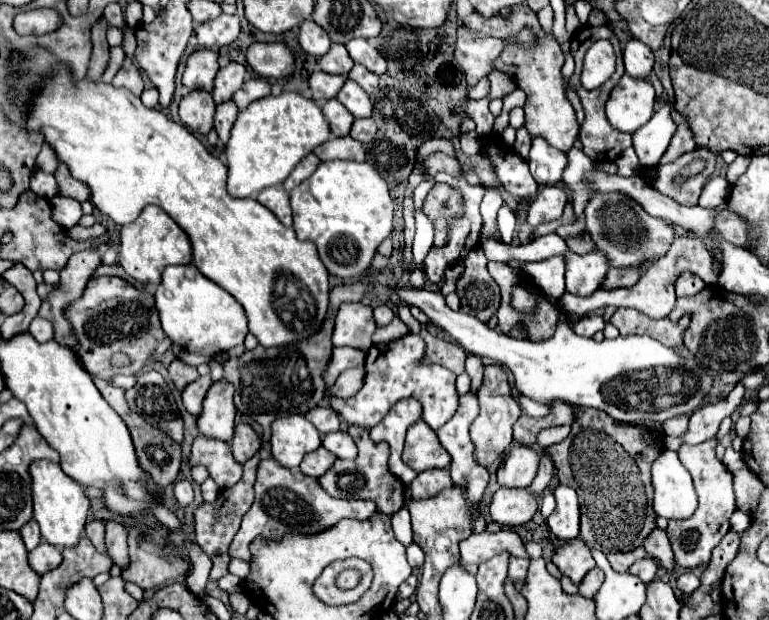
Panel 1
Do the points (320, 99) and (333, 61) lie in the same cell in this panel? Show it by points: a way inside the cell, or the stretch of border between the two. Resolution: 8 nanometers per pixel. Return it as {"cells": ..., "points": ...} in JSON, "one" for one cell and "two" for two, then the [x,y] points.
{"cells":"two","points":[[318,70],[323,70],[325,71],[325,73],[330,73],[333,75],[348,77]]}

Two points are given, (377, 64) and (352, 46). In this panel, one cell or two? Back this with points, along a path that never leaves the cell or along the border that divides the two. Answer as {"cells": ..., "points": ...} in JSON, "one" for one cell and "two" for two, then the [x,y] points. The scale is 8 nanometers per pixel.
{"cells":"one","points":[[377,67]]}

